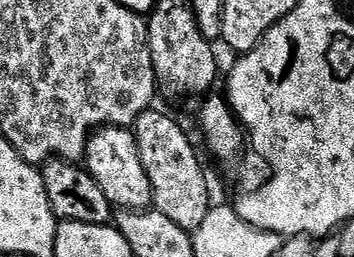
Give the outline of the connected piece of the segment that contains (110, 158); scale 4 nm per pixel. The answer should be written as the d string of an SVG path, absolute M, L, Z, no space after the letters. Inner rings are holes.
M101 126L88 140L86 168L94 176L98 188L106 192L106 200L120 210L146 210L152 206L150 176L142 164L136 135L122 126Z

